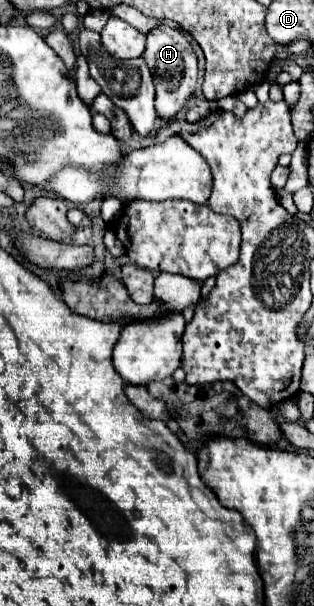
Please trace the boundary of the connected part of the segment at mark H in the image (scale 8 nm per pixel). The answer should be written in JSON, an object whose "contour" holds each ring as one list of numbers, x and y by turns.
{"contour":[[160,24,158,28,150,30,148,44,146,44,142,58,152,70,152,78,156,86,156,112,162,120,170,122,194,98,194,90,198,82,196,54,180,28,174,28,170,24]]}

